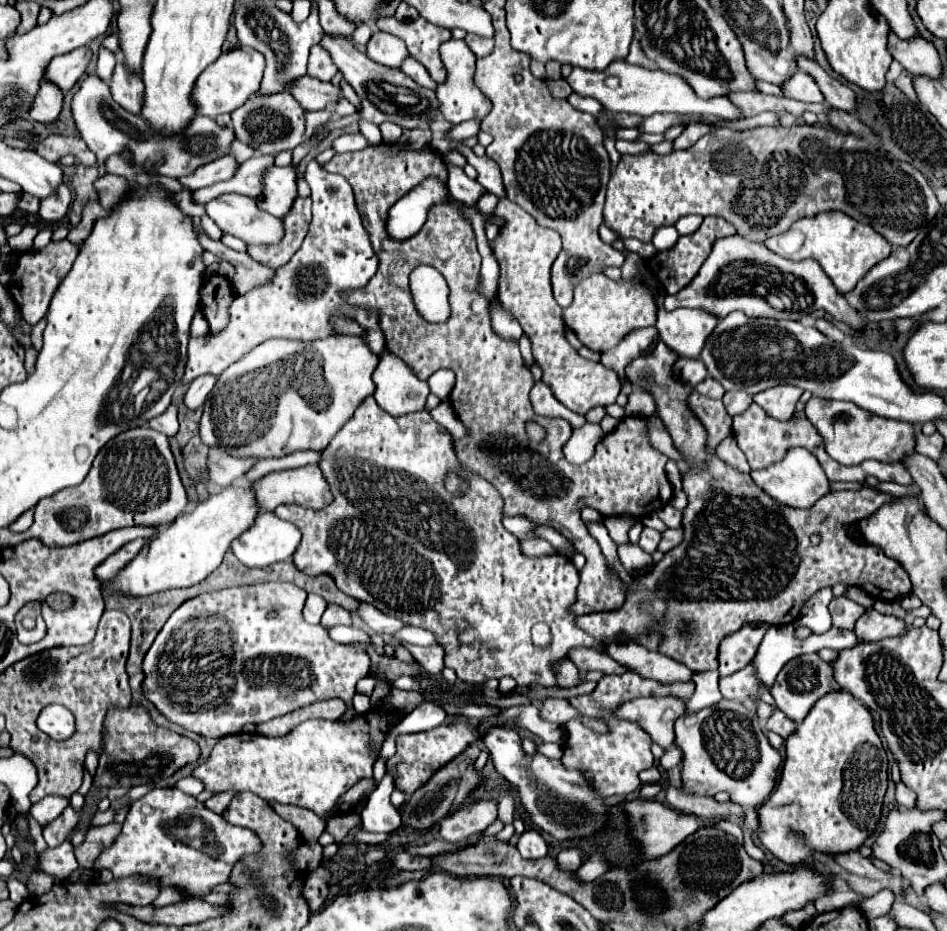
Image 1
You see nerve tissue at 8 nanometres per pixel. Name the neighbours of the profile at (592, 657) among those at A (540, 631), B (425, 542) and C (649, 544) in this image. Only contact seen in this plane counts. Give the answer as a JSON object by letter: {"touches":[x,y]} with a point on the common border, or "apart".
{"A":"apart","B":{"touches":[584,647]},"C":"apart"}

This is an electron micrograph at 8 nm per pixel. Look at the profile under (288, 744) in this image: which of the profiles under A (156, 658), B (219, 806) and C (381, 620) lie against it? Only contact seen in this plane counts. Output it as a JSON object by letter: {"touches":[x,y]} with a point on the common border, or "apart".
{"A":{"touches":[229,734]},"B":{"touches":[225,791]},"C":"apart"}

